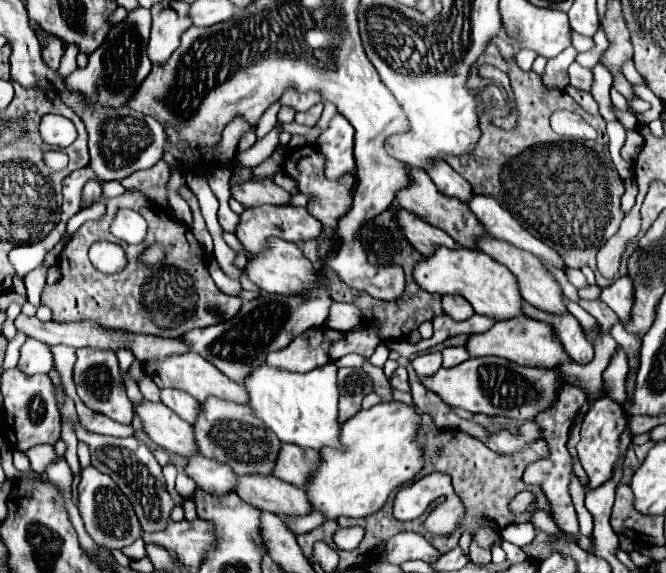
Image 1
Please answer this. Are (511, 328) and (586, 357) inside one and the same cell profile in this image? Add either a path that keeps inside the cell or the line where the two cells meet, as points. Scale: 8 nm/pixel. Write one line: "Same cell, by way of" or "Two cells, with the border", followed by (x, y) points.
Two cells, with the border (524, 315), (547, 323), (554, 330), (555, 336), (559, 337), (564, 351), (566, 351), (567, 356), (571, 360)

